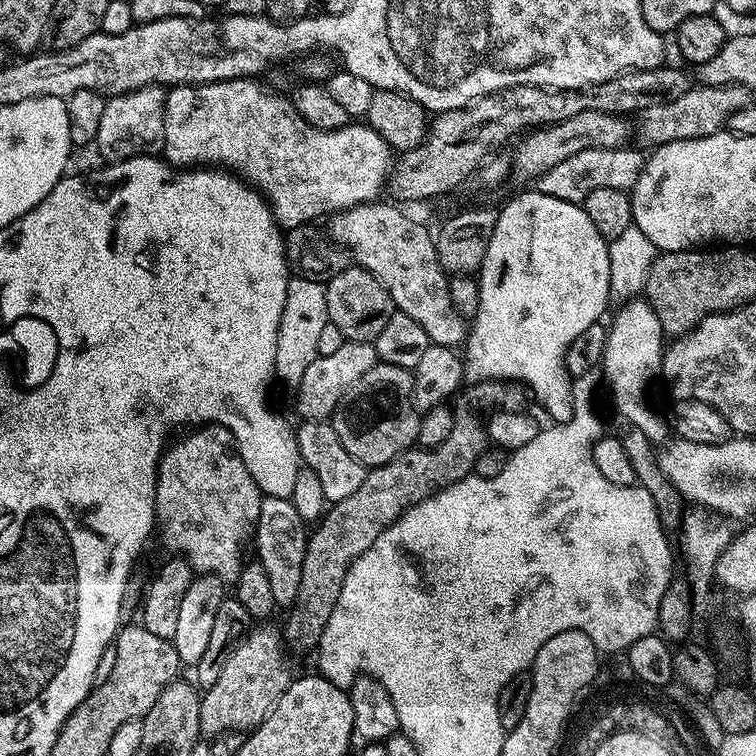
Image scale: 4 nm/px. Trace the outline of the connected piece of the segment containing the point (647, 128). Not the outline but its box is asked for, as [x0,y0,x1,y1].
[638,83,753,146]

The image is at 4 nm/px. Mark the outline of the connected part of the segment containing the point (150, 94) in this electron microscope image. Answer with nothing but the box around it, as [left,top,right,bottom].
[94,84,166,162]

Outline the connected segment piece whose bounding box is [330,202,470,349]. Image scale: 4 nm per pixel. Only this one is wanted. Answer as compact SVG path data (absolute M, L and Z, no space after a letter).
M373 202L360 204L358 207L347 208L345 212L335 213L331 217L330 234L333 239L343 244L348 249L351 259L374 276L389 292L395 311L406 314L426 330L429 341L441 344L450 349L455 349L456 344L463 345L470 331L465 317L454 310L450 302L450 290L448 289L449 273L445 272L443 266L438 262L438 250L433 233L427 232L416 220L411 220L406 213L395 203Z

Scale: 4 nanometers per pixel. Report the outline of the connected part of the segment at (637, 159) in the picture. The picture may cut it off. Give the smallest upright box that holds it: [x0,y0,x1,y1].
[535,146,645,204]

